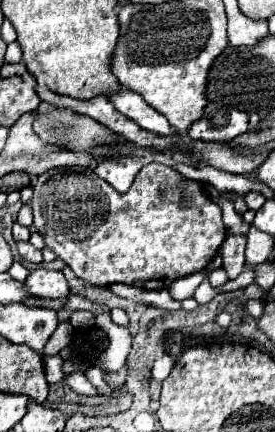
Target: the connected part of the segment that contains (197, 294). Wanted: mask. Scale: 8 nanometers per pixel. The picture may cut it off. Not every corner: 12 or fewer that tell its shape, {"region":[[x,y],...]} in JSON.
{"region":[[209,278],[197,286],[191,298],[199,304],[213,300],[217,290],[209,284]]}

